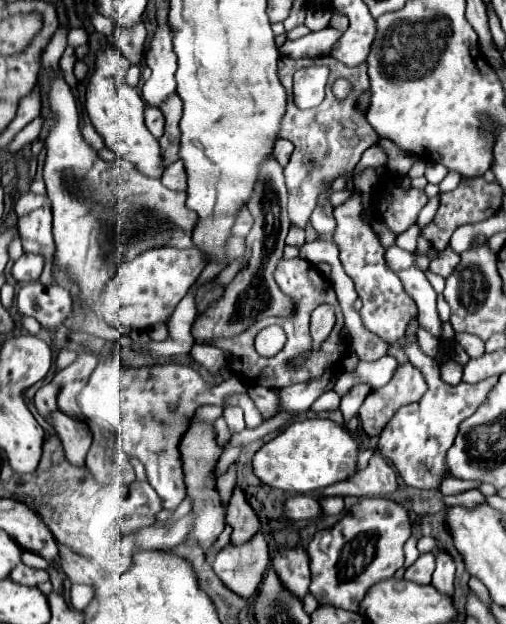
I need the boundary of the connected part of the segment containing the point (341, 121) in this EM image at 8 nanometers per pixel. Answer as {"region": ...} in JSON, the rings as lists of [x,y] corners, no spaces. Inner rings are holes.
{"region":[[[331,55],[319,57],[319,59],[287,59],[281,57],[279,59],[279,79],[283,83],[283,87],[287,89],[287,113],[283,117],[281,123],[281,131],[279,137],[289,139],[295,145],[295,151],[291,155],[289,165],[285,167],[285,181],[287,181],[287,189],[289,189],[289,221],[291,225],[305,229],[311,217],[311,211],[317,203],[317,195],[319,195],[319,183],[323,179],[327,179],[329,183],[341,175],[351,175],[353,167],[359,163],[361,155],[365,149],[377,145],[379,137],[375,135],[373,127],[367,123],[365,115],[359,113],[355,109],[355,101],[359,97],[359,91],[369,89],[369,77],[367,77],[367,63],[361,63],[359,67],[347,67],[345,63],[339,63],[337,59],[331,59]],[[305,65],[327,65],[331,75],[329,75],[329,83],[327,83],[327,97],[325,101],[315,107],[315,109],[307,109],[301,111],[295,103],[293,103],[293,73]],[[337,79],[347,79],[351,83],[351,91],[345,99],[337,99],[331,91],[333,83]]]}

